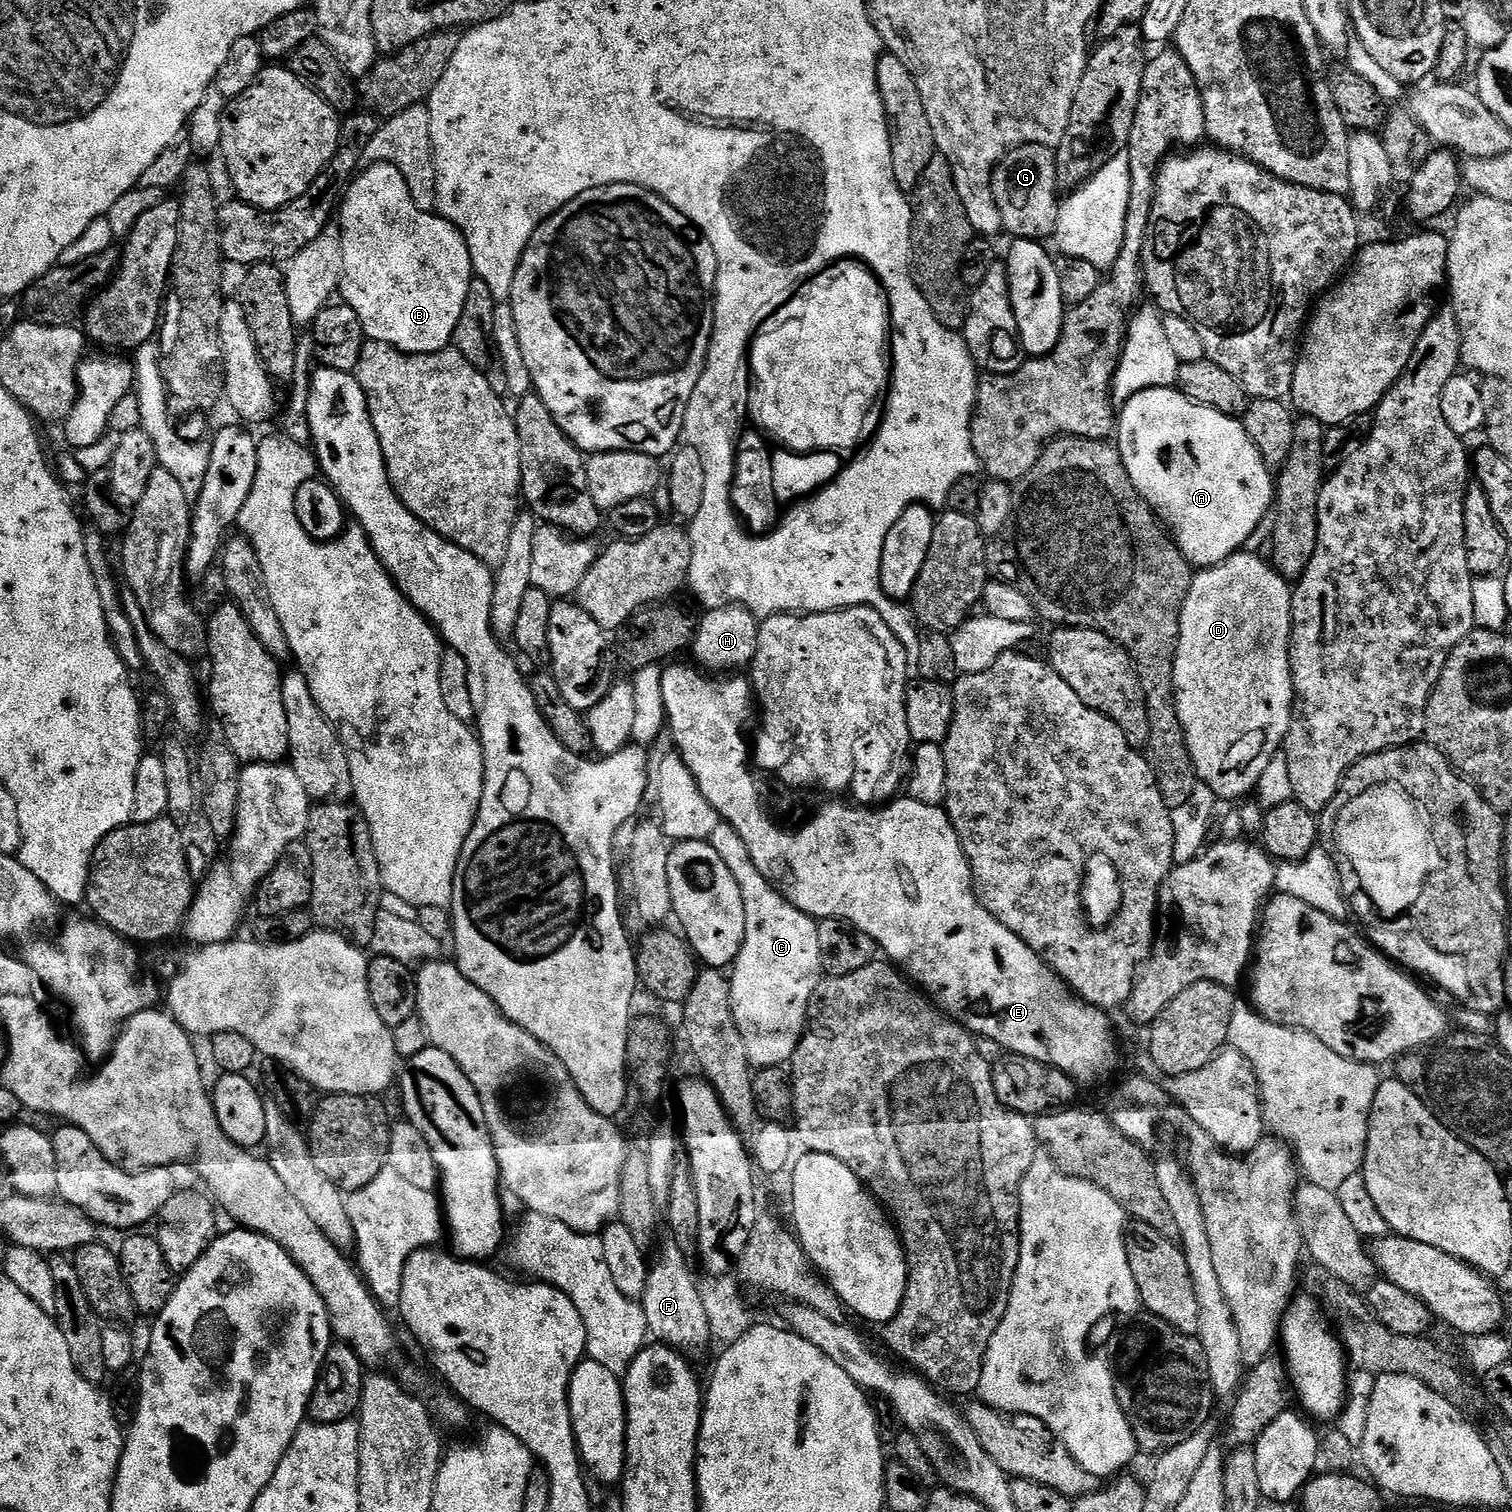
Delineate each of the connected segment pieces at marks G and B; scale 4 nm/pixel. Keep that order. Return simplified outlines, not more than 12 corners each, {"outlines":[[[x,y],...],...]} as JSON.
{"outlines":[[[1023,144],[1000,159],[992,193],[1017,240],[1056,235],[1056,157]],[[368,164],[338,208],[339,295],[368,340],[453,343],[464,236]]]}

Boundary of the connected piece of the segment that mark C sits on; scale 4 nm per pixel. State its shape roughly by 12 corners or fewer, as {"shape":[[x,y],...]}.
{"shape":[[721,822],[742,890],[733,1020],[753,1069],[787,1065],[822,979],[817,921]]}

